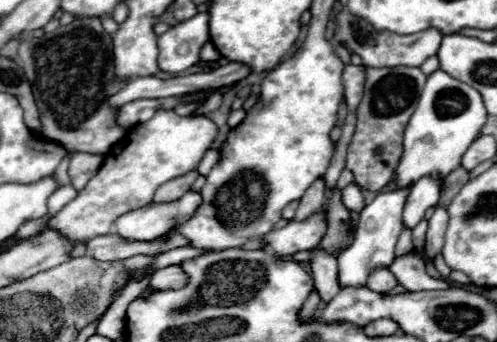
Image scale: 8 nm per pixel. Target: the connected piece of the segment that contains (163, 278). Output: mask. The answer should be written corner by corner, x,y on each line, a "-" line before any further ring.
172,264
166,268
160,268
152,274
148,286
142,290
140,296
148,296
150,292
162,292
162,290
176,290
176,288
184,288
184,284
188,284
188,276
186,272
180,268
180,264

